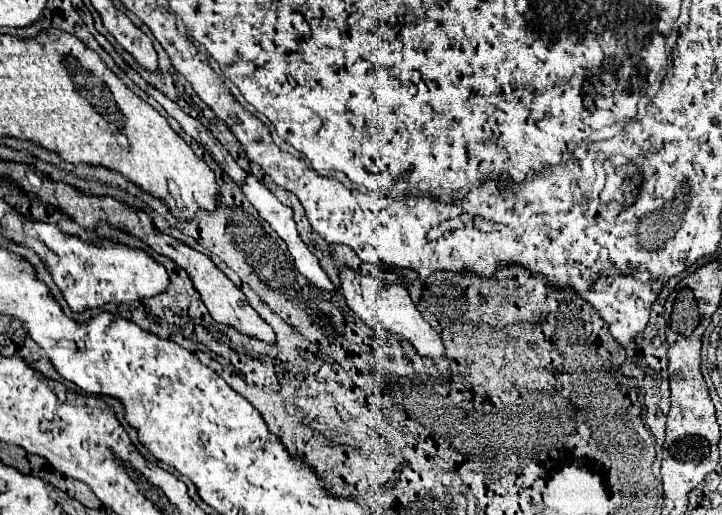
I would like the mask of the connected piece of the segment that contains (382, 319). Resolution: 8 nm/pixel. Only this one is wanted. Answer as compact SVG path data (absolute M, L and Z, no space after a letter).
M347 266L339 272L339 276L341 276L341 292L343 292L349 308L363 322L367 322L371 328L383 328L383 330L401 334L407 342L411 342L411 346L417 350L417 354L421 354L425 358L431 358L435 368L445 378L449 378L449 362L447 362L447 356L445 356L443 340L435 332L435 328L423 320L423 316L419 314L419 310L415 308L409 292L407 292L407 288L403 288L399 284L391 284L391 288L385 288L385 284L383 284L383 290L381 290L381 282L377 282L373 278L367 278L367 276L361 276Z

